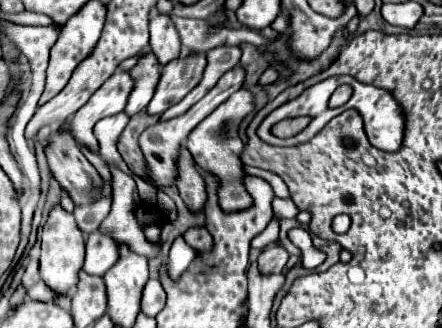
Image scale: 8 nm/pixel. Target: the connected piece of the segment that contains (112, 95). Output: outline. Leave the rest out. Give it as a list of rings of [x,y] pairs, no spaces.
[[[116,71],[90,99],[62,125],[64,133],[70,133],[78,145],[98,153],[98,139],[94,137],[94,125],[108,117],[124,111],[128,95],[132,91],[132,77],[126,71]]]

